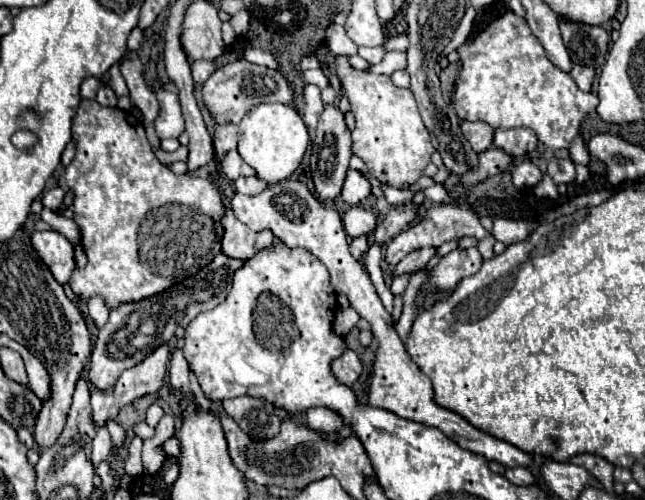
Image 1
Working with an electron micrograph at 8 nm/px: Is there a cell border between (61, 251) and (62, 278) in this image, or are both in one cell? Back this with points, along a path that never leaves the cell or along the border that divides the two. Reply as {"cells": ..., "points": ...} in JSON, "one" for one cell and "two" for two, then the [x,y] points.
{"cells":"one","points":[[69,265]]}

